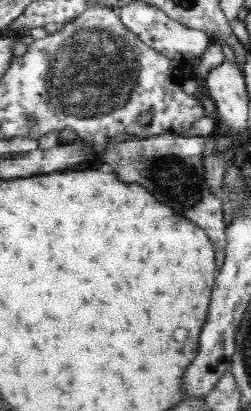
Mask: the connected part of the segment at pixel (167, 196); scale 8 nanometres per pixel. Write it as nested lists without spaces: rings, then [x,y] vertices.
[[[167,133],[151,139],[135,137],[129,143],[109,145],[105,153],[99,157],[99,161],[109,163],[117,171],[119,179],[127,179],[127,183],[139,183],[147,187],[161,203],[175,207],[175,211],[183,213],[183,217],[203,227],[213,241],[217,255],[217,271],[221,271],[227,259],[227,227],[223,219],[223,203],[219,197],[211,195],[205,183],[203,153],[205,153],[205,139]]]

